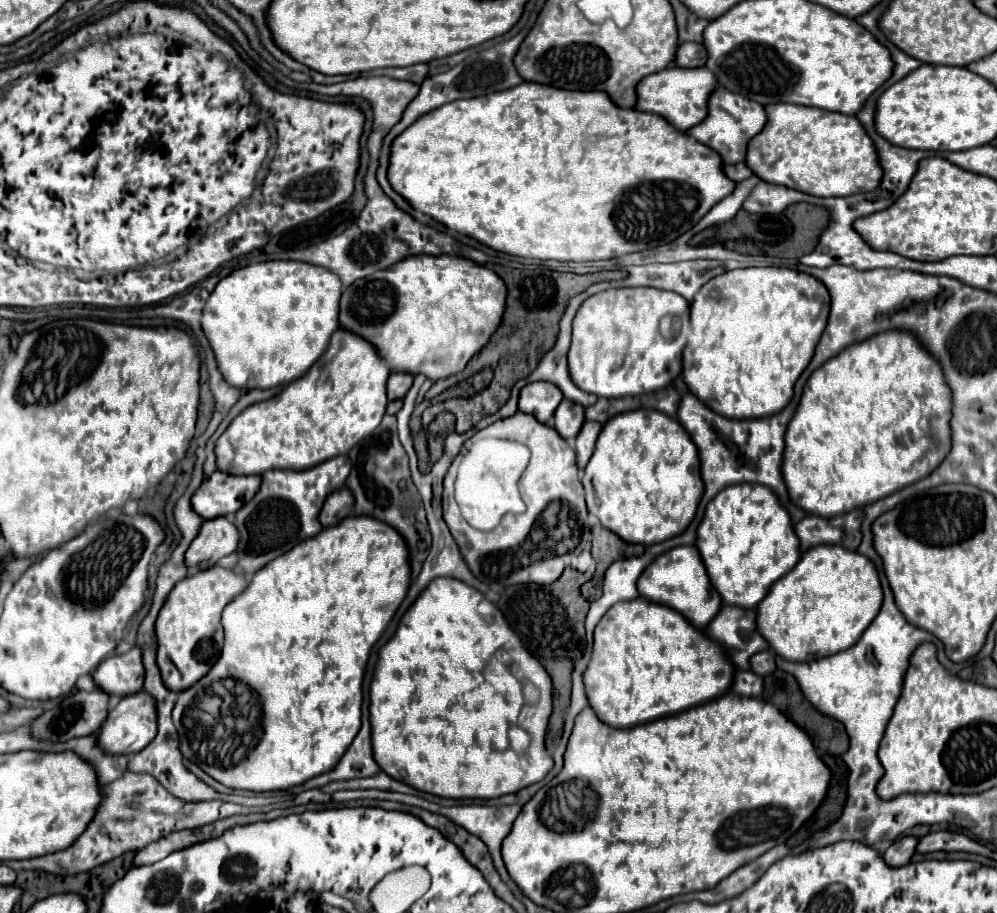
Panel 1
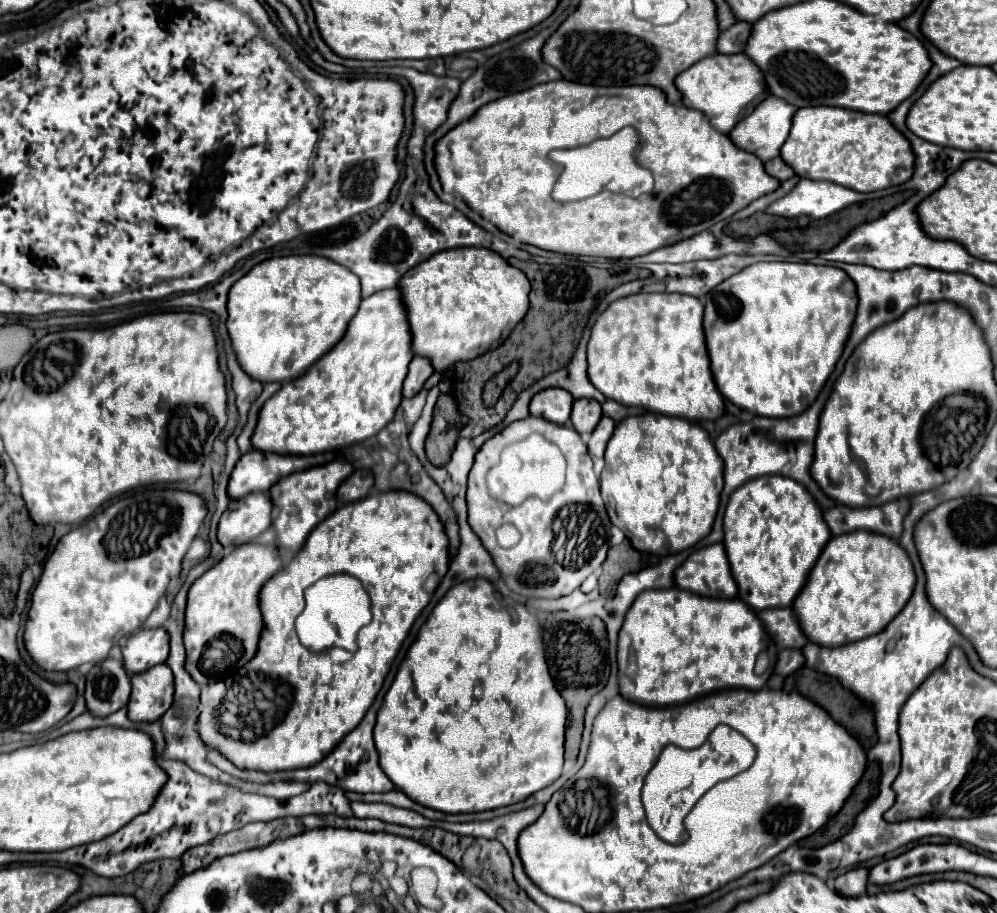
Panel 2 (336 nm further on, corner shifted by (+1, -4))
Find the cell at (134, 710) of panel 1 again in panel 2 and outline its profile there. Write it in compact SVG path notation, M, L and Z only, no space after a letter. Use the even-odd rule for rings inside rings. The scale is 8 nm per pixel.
M167 664L151 668L141 676L131 676L133 692L127 704L127 716L133 722L155 722L173 704L173 674Z

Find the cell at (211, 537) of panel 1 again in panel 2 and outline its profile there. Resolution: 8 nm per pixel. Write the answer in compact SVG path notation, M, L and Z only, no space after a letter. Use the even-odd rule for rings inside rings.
M249 494L233 500L217 526L217 540L229 552L235 546L253 542L271 526L271 500L265 494Z

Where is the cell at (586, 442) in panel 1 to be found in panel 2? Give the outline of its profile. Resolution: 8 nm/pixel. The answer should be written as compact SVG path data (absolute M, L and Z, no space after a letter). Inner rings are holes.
M603 416L601 420L599 420L599 424L597 424L597 428L593 430L593 434L591 434L591 440L589 440L589 456L593 458L593 462L595 462L595 472L599 474L601 470L603 470L603 452L605 452L605 446L607 446L607 442L609 442L609 438L611 438L611 434L613 434L613 428L615 428L615 422L611 420L611 418L607 418L607 416Z

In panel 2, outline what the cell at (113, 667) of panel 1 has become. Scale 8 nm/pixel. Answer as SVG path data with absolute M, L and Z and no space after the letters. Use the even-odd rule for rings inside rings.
M163 628L139 630L123 646L123 666L129 674L141 674L169 656L169 636Z

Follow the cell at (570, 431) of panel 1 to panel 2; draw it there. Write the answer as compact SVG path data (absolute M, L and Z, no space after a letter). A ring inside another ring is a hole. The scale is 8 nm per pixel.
M579 398L571 408L571 424L579 434L591 434L601 418L601 404L589 398Z

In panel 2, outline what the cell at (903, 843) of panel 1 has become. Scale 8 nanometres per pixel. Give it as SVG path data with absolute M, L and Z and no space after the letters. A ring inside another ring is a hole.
M855 868L849 870L835 880L835 888L845 896L863 896L869 884L869 868Z

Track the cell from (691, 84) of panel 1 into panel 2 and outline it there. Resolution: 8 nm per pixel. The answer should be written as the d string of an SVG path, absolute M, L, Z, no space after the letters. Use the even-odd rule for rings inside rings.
M713 54L709 58L703 58L691 68L683 70L675 78L675 86L681 92L683 104L703 112L711 120L713 128L723 134L727 134L741 118L751 114L759 98L765 96L763 74L745 54L731 56Z

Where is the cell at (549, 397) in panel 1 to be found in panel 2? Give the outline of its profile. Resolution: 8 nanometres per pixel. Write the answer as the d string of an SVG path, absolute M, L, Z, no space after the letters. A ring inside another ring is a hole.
M547 388L531 398L529 414L551 420L555 424L565 424L571 414L571 404L573 396L567 394L563 388Z

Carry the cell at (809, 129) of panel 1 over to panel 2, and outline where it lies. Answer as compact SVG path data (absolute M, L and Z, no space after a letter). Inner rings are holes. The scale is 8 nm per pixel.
M810 106L795 112L791 134L781 146L781 158L799 178L829 180L857 192L903 184L913 172L911 146L885 116L831 106Z

